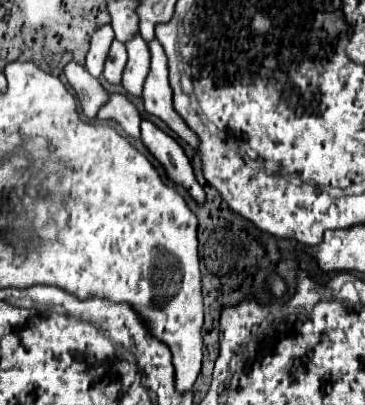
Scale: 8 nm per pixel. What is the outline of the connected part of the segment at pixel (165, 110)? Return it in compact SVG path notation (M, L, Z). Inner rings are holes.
M157 39L147 41L151 51L151 69L143 85L143 101L147 113L163 119L169 129L173 129L183 141L187 141L193 149L197 147L199 139L191 133L191 129L185 125L185 121L175 113L173 101L171 101L171 87L167 81L167 57Z

